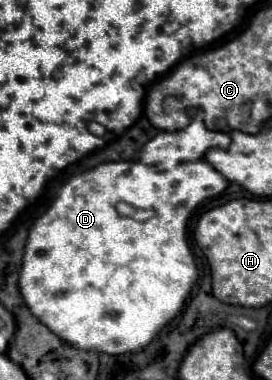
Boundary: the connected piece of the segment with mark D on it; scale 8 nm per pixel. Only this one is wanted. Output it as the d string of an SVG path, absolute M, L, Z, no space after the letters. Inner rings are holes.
M204 160L184 162L166 172L154 172L140 162L104 162L70 178L28 234L18 280L24 304L56 336L80 350L118 356L146 348L176 318L198 280L198 268L186 242L188 218L200 202L218 196L226 186L224 176ZM118 202L134 208L162 208L162 216L146 222L122 218L116 212Z

